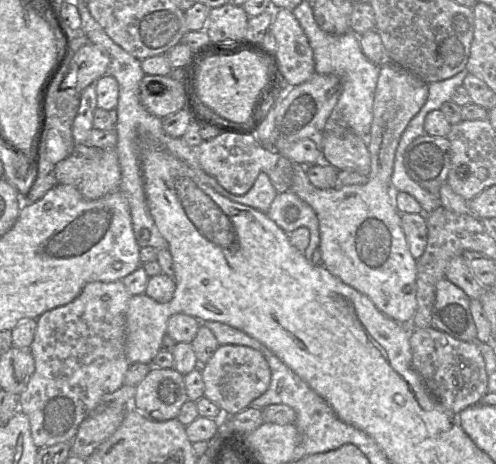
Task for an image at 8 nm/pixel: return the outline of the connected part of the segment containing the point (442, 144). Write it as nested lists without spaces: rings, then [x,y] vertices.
[[[424,134],[406,148],[404,166],[408,176],[433,194],[447,181],[451,162],[451,147],[446,136]]]

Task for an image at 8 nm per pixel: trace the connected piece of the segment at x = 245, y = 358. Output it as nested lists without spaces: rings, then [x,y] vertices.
[[[219,345],[208,362],[200,366],[204,397],[215,403],[224,417],[233,416],[249,407],[269,387],[271,371],[261,352],[243,345]]]

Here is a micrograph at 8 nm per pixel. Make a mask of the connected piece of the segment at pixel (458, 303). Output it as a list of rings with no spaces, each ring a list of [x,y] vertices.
[[[446,278],[436,284],[431,327],[462,341],[474,342],[477,338],[469,297]]]

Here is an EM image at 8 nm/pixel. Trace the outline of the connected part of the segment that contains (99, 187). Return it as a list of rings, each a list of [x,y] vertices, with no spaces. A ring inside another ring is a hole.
[[[116,149],[103,150],[100,157],[86,158],[72,153],[57,163],[58,184],[74,186],[89,200],[120,190],[121,171]]]

